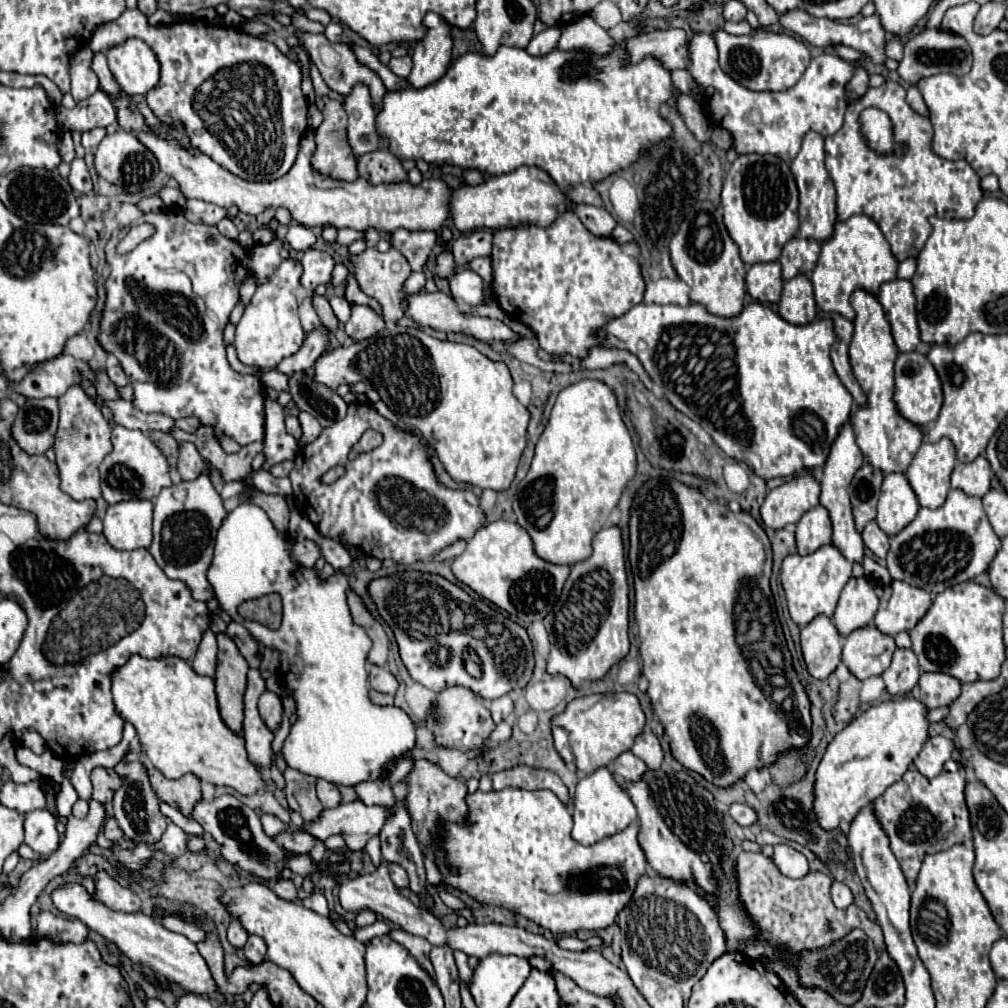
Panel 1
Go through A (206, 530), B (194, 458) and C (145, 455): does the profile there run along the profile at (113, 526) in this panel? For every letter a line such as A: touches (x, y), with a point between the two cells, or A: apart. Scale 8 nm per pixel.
A: touches (152, 524)
B: apart
C: touches (131, 500)

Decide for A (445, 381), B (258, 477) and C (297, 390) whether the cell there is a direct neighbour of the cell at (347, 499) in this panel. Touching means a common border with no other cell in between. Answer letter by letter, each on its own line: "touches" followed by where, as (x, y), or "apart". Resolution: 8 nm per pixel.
A: touches (423, 438)
B: touches (291, 485)
C: touches (339, 419)

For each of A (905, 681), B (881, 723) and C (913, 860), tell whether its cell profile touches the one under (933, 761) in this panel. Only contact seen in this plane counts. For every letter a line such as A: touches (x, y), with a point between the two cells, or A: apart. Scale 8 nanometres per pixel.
A: apart
B: touches (920, 750)
C: touches (926, 776)

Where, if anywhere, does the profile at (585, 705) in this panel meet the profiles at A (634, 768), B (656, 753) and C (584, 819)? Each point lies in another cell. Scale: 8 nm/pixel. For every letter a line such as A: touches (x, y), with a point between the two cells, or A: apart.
A: touches (621, 753)
B: touches (637, 737)
C: touches (594, 770)

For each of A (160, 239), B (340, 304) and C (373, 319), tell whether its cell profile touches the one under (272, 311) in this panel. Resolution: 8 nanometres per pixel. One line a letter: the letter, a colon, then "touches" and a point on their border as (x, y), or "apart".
A: touches (271, 273)
B: apart
C: apart

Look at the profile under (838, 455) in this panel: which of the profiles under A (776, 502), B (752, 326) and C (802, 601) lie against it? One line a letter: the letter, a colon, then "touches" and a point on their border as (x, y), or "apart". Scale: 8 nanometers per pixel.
A: touches (820, 489)
B: touches (833, 443)
C: touches (841, 553)

